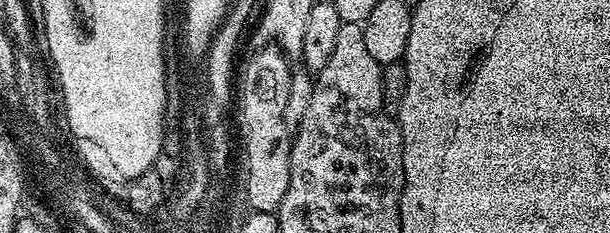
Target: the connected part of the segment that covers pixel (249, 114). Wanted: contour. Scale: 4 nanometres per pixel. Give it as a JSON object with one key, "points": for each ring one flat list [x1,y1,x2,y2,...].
{"points":[[262,46,262,49,251,58,246,64,246,69,241,69,240,80,242,76,242,85,240,83,236,88,236,112,240,117,242,115,242,122,240,118,240,136,245,145,245,166,248,174,247,178,247,201,251,209,256,212,273,212,277,213,280,202,284,198,284,194,288,190,288,178,290,177,290,145,292,143,292,133,284,126,284,106,288,106,288,94,290,93,290,82,292,79,291,61,288,59,285,52,277,46]]}

